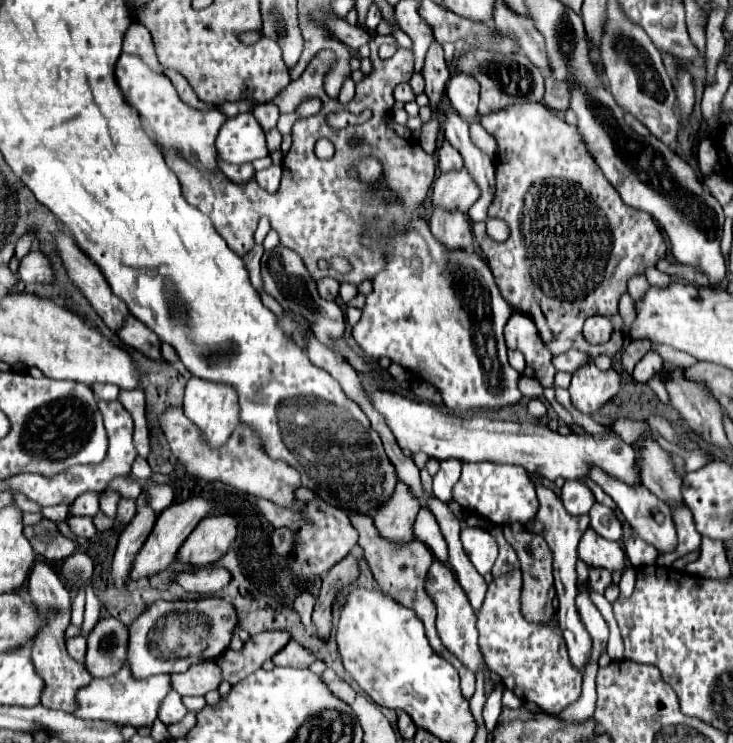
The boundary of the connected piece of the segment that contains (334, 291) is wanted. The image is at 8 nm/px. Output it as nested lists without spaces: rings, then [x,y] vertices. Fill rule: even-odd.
[[[323,278],[321,282],[317,282],[317,290],[319,290],[321,298],[337,300],[337,296],[339,296],[339,282],[333,280],[333,278]]]

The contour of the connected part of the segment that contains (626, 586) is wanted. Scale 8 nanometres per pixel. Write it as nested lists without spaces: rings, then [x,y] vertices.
[[[627,566],[625,572],[623,572],[623,576],[621,576],[621,582],[619,582],[621,596],[631,596],[633,586],[635,586],[635,568],[633,566]]]

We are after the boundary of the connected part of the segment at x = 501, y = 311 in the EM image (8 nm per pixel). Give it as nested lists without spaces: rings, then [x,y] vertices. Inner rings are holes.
[[[419,216],[409,222],[409,230],[405,234],[395,234],[387,240],[363,236],[363,244],[373,250],[383,248],[387,254],[387,266],[373,278],[373,294],[367,296],[363,316],[353,326],[351,334],[359,348],[369,358],[387,356],[391,362],[419,374],[439,390],[445,406],[457,414],[473,408],[499,410],[517,404],[523,398],[517,388],[521,374],[509,366],[503,338],[503,326],[513,310],[501,296],[487,262],[469,252],[447,252],[431,236],[429,224]]]

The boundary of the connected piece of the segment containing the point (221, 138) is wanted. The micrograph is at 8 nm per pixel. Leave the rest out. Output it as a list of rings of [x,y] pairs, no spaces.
[[[243,112],[229,118],[223,124],[215,146],[221,158],[229,164],[245,164],[269,156],[265,132],[253,112]]]

